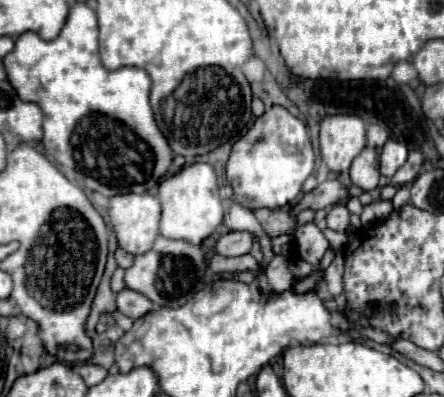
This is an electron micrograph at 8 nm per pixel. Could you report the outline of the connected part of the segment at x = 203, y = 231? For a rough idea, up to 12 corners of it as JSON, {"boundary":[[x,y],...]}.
{"boundary":[[215,168],[159,184],[159,232],[203,244],[223,222]]}

